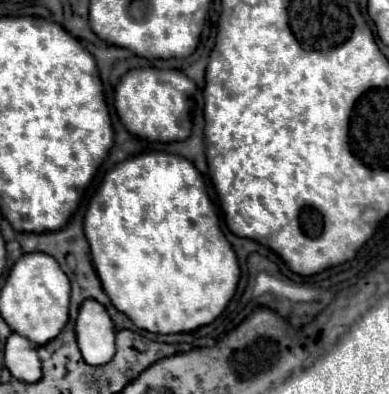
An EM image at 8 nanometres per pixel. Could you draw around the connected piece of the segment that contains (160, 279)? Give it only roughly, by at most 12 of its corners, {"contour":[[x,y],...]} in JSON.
{"contour":[[116,164],[84,234],[110,302],[192,332],[236,292],[200,172]]}

